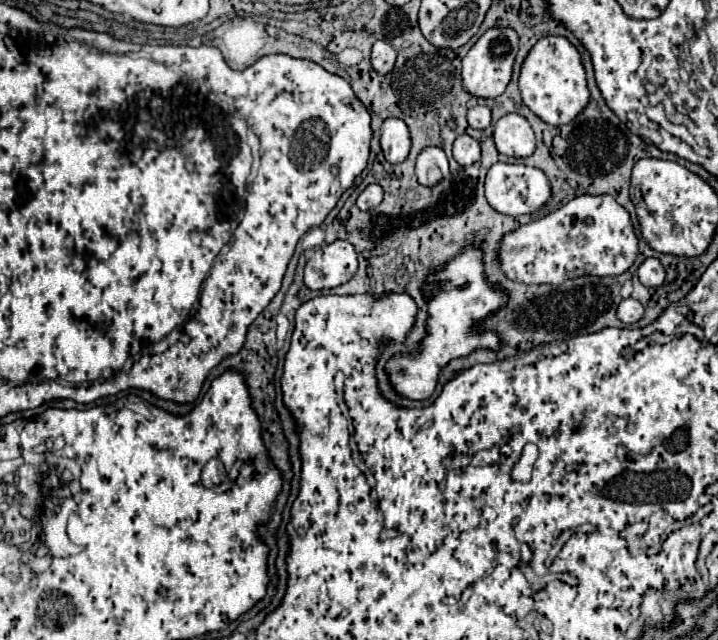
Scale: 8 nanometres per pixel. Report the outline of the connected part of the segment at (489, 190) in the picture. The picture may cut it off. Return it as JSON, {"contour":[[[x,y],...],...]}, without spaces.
{"contour":[[[497,162],[489,168],[485,176],[485,198],[501,214],[519,216],[519,214],[531,214],[539,210],[551,198],[551,188],[549,188],[547,176],[537,168],[531,168],[525,164]]]}

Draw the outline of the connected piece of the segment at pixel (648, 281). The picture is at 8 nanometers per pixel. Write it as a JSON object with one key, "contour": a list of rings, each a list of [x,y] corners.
{"contour":[[[645,258],[637,268],[637,278],[643,286],[661,286],[665,280],[665,268],[655,258]]]}

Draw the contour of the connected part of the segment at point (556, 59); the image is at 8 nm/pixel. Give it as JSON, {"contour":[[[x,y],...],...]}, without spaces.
{"contour":[[[561,36],[541,38],[523,60],[521,76],[519,76],[519,92],[523,104],[543,122],[553,126],[571,122],[589,102],[585,70],[575,46],[571,46],[567,38]]]}

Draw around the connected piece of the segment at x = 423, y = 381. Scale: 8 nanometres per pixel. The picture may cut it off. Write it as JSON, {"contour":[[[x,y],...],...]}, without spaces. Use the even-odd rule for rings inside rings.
{"contour":[[[463,250],[463,254],[457,254],[443,272],[427,278],[423,292],[429,298],[429,320],[427,320],[427,338],[423,338],[419,352],[409,356],[395,356],[387,362],[385,370],[395,386],[395,390],[411,400],[423,400],[429,398],[437,386],[437,372],[453,358],[467,356],[475,348],[491,348],[499,350],[501,342],[495,332],[483,332],[479,334],[473,330],[473,324],[479,322],[483,316],[499,310],[503,302],[507,300],[505,294],[499,294],[493,290],[485,278],[483,278],[483,262],[479,250]],[[437,280],[445,280],[445,286],[437,286]],[[463,282],[469,282],[469,288],[459,290]]]}

